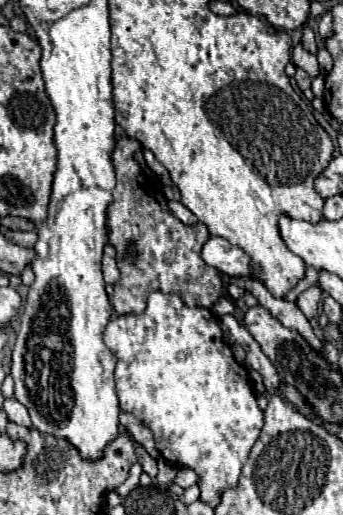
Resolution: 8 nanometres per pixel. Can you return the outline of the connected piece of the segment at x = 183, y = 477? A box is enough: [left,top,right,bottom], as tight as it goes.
[174,468,199,488]

